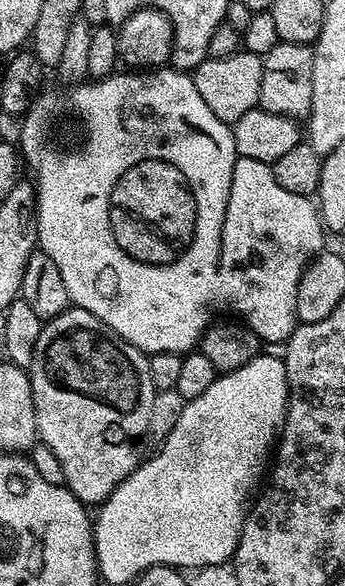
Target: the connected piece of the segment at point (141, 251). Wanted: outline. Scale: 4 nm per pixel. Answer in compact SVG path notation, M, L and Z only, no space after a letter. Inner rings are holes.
M112 73L103 79L85 81L80 85L70 86L68 88L69 92L67 92L66 95L57 95L54 99L49 95L43 96L42 99L34 98L29 104L28 111L25 112L23 118L20 120L20 123L22 123L19 151L22 156L27 157L27 171L28 174L30 171L30 173L34 175L32 178L35 180L35 190L37 192L37 242L43 254L47 257L51 257L51 261L55 261L55 265L59 268L59 273L63 277L63 285L67 285L70 304L74 307L87 309L87 313L99 317L99 321L103 321L105 328L116 335L117 338L127 341L131 345L135 345L140 351L144 351L145 354L150 357L155 355L184 356L186 353L192 352L194 348L198 346L199 340L205 331L208 330L214 322L215 317L213 317L213 311L233 310L235 314L242 315L240 318L243 320L243 323L253 330L266 344L284 344L286 340L288 340L289 334L297 328L299 322L297 318L297 290L299 289L301 274L304 273L305 268L313 262L316 256L322 254L323 247L321 247L321 242L327 238L326 232L322 228L321 217L314 200L303 195L287 193L287 189L283 189L283 185L279 185L279 181L275 181L273 168L270 164L239 158L237 150L235 149L232 130L227 129L227 124L223 121L219 121L215 117L215 113L211 113L207 109L207 101L201 100L199 97L199 89L195 89L192 84L185 83L185 85L181 87L169 87L169 83L165 79L116 79L116 77L117 75ZM81 115L85 115L85 139L79 140L78 143L65 143L65 127L61 122L69 123L70 129L77 131L81 127Z

